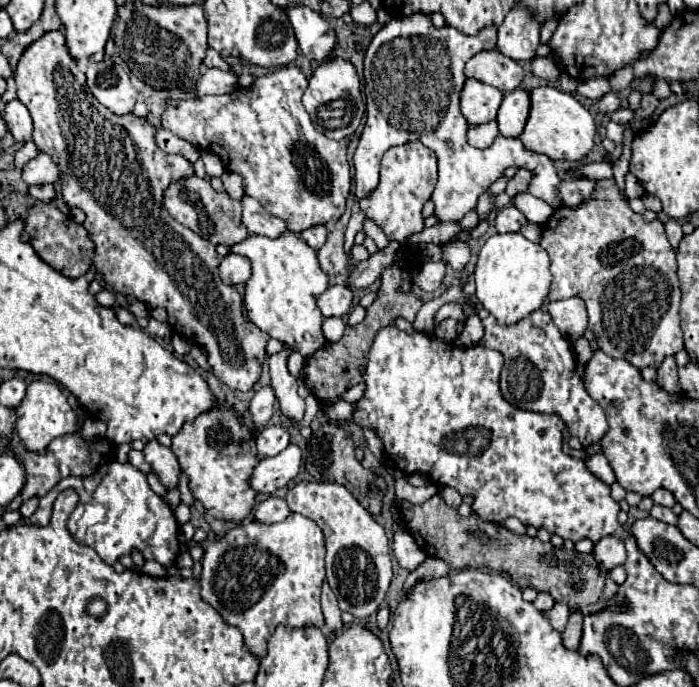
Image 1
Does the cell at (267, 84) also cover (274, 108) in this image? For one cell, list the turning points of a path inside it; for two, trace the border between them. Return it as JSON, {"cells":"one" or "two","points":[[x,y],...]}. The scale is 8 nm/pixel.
{"cells":"one","points":[[274,95]]}

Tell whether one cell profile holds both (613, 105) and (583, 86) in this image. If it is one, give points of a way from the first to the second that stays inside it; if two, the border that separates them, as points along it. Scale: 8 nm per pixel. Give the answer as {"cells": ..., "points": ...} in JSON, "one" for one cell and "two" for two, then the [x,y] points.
{"cells":"two","points":[[593,104],[597,102],[597,100],[600,100],[606,93],[608,93],[608,91],[611,90]]}

